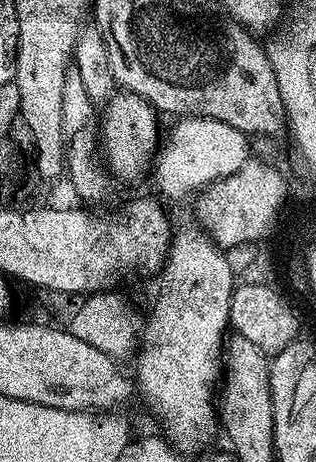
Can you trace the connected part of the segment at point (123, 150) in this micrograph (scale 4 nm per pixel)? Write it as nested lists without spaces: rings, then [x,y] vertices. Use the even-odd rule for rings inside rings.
[[[125,91],[115,92],[105,102],[100,113],[100,153],[115,178],[134,181],[151,168],[160,144],[159,114],[154,106],[140,99],[140,95]],[[103,109],[106,109],[103,111]],[[110,164],[110,165],[109,165]]]

